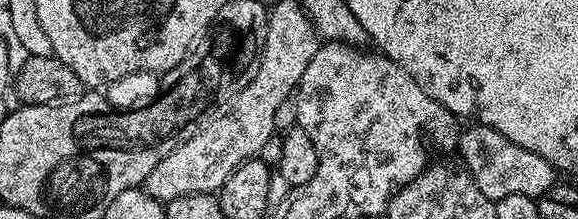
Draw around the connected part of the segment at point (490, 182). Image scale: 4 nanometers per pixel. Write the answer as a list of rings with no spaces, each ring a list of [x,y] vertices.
[[[476,123],[475,128],[464,127],[458,141],[458,151],[463,154],[462,167],[470,172],[477,182],[477,190],[485,194],[492,202],[507,197],[509,194],[525,194],[536,198],[544,196],[557,183],[557,170],[541,154],[525,150],[497,130]]]

